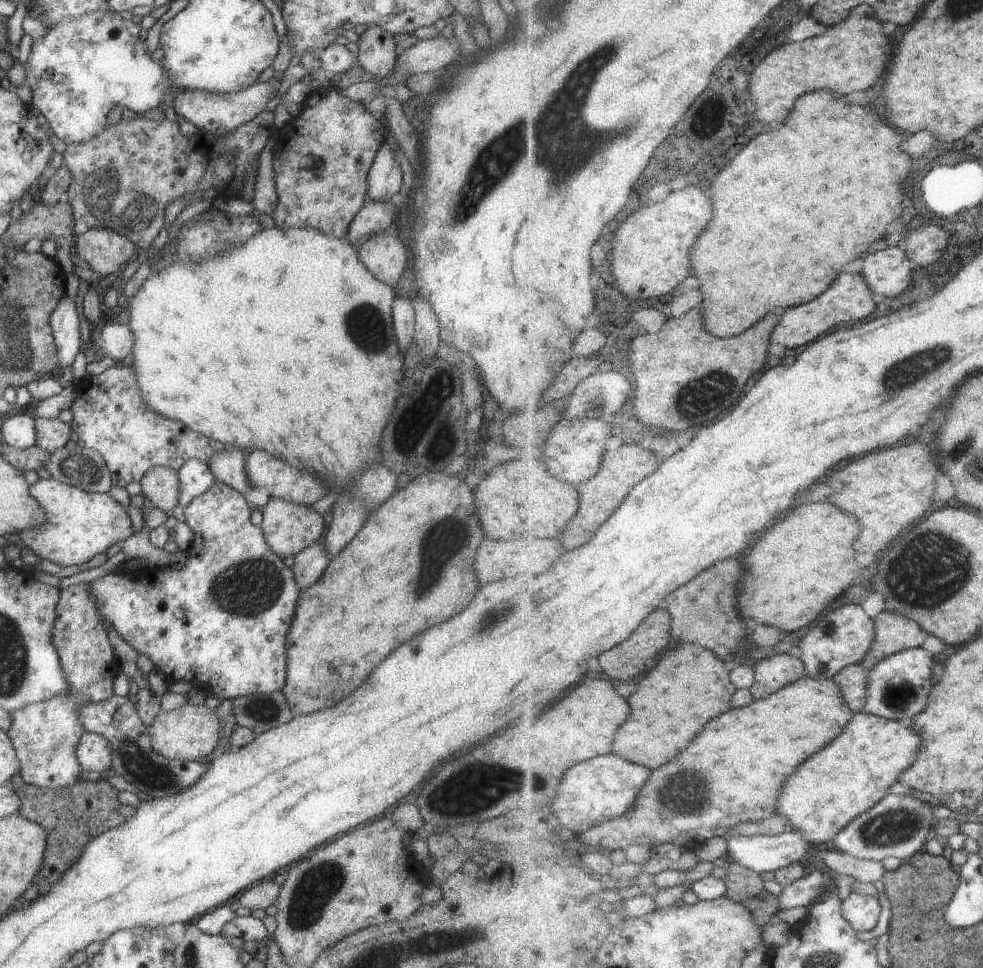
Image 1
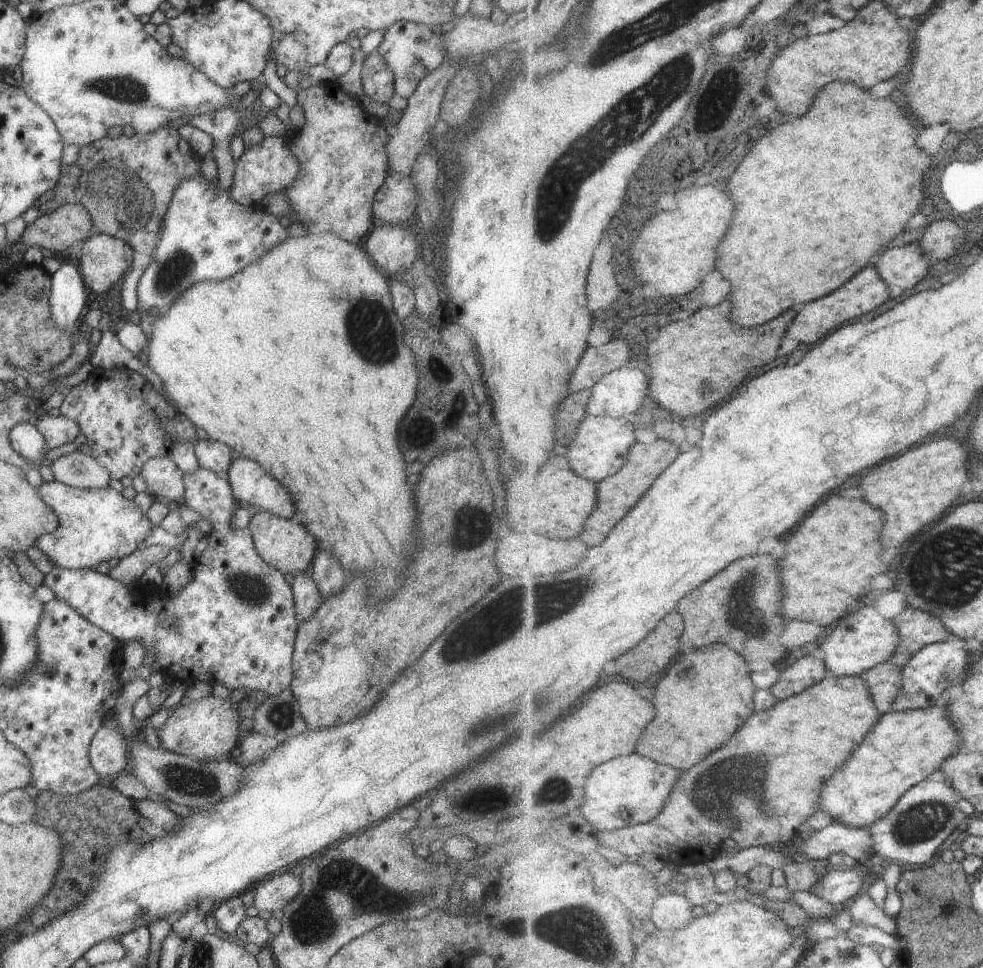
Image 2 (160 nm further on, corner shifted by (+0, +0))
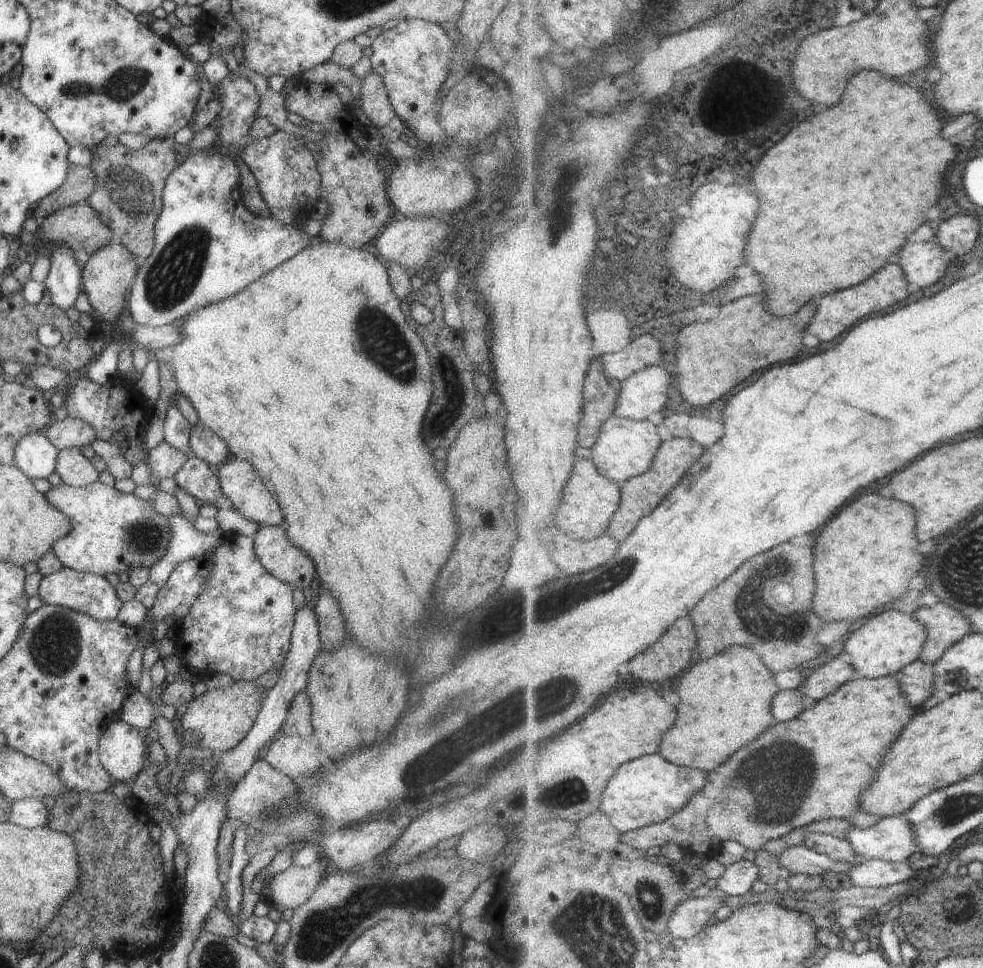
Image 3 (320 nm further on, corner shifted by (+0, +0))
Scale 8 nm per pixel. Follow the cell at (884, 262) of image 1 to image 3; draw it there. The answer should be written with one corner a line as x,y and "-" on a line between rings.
908,242
898,254
897,263
902,266
906,280
913,286
927,288
939,282
945,272
951,256
937,242

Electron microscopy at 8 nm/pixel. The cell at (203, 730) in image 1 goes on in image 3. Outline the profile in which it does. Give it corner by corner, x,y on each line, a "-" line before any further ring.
255,680
234,681
231,685
204,691
185,705
182,717
177,717
175,726
181,745
209,748
216,753
235,746
253,726
264,698
265,691
255,685

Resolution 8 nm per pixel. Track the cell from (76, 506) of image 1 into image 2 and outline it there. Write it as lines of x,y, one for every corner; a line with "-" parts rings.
54,480
42,483
36,493
57,515
58,525
53,532
38,536
33,546
44,552
53,565
64,569
94,569
99,562
128,555
153,527
133,499
125,499
109,484
98,489
78,489

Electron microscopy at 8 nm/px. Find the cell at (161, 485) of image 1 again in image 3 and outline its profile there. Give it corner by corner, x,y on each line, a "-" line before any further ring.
161,441
155,445
145,457
153,484
157,486
157,482
161,479
173,477
189,456
185,451
171,446
167,441

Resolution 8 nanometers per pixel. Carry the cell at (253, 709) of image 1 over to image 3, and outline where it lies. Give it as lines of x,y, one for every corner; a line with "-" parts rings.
300,690
293,696
290,707
287,709
285,720
280,728
283,734
303,738
312,734
310,712
310,698
304,690

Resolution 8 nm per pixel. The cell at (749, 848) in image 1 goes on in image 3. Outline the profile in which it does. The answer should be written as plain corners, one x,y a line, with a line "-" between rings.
905,814
884,817
877,824
864,830
855,827
845,836
852,845
855,854
865,857
866,860
881,859
892,863
913,860
920,854
920,844
917,842
917,833
911,826

